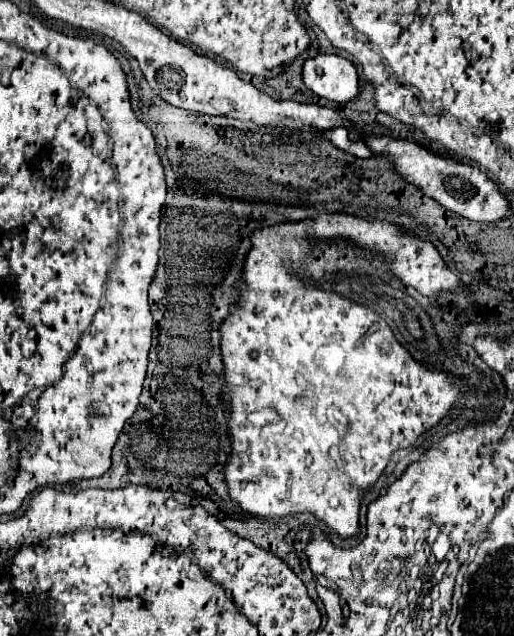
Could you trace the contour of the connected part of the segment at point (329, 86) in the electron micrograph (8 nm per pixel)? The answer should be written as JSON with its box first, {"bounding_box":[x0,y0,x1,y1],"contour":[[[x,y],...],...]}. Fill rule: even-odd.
{"bounding_box":[302,55,358,103],"contour":[[[338,55],[310,57],[304,61],[302,79],[310,91],[328,101],[346,103],[358,95],[356,67]]]}

